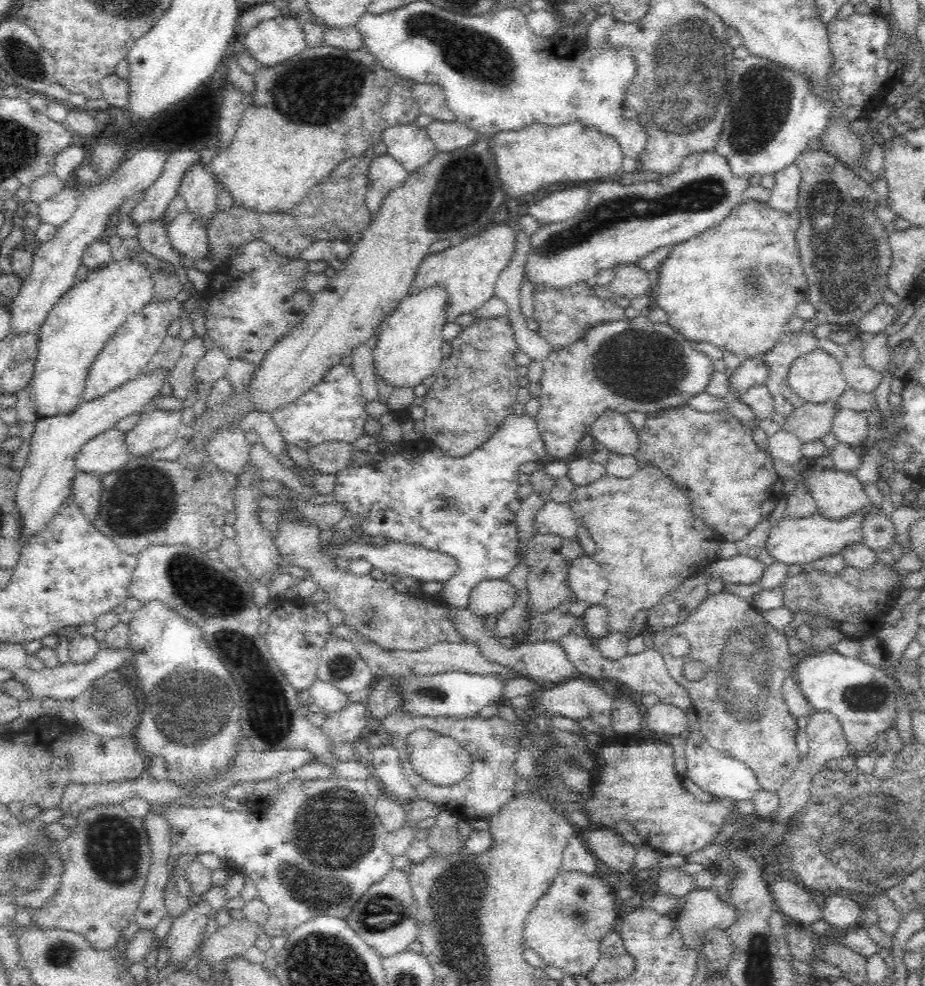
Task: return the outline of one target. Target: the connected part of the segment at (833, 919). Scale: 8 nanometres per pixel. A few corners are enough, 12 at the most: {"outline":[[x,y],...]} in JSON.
{"outline":[[842,894],[822,897],[823,922],[848,928],[860,920],[856,901]]}

